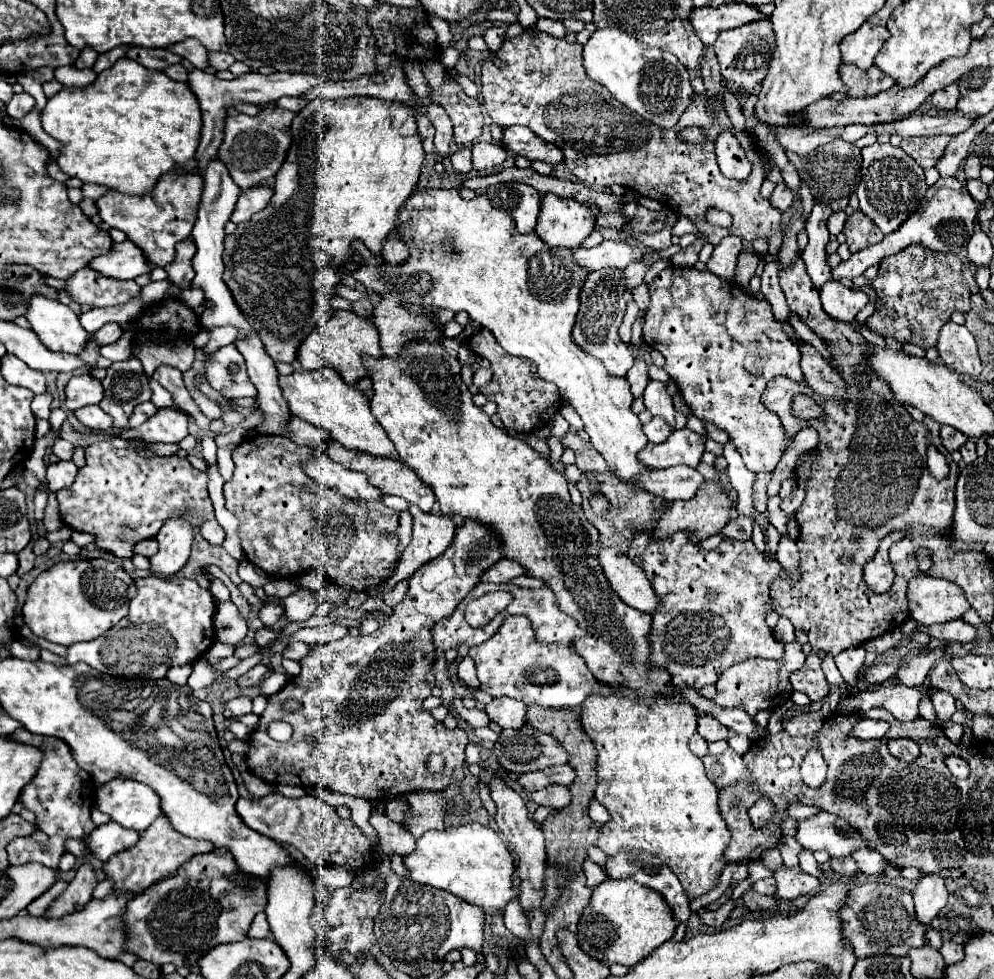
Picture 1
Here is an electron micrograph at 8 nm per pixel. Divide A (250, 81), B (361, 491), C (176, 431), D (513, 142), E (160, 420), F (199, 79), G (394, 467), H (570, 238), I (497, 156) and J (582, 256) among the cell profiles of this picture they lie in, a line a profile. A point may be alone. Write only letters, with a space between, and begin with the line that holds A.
A F
B
C E
D
G
H
I
J

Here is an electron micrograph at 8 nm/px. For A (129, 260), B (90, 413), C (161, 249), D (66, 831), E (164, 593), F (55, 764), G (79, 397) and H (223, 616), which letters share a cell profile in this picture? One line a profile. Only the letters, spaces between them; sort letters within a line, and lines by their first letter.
A
B
C
D F
E
G
H

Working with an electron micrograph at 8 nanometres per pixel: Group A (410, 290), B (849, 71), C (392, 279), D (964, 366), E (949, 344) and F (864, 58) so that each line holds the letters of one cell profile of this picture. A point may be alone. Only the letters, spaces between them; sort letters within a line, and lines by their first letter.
A C
B
D E
F

